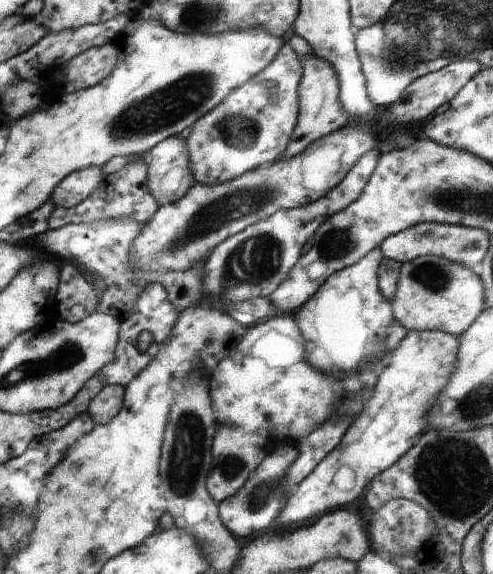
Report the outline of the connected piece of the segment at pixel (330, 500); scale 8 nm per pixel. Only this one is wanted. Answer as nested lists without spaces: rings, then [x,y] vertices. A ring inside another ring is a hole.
[[[408,331],[400,346],[389,354],[370,400],[352,421],[340,444],[312,470],[286,500],[278,526],[294,526],[352,504],[381,472],[406,454],[429,428],[430,410],[450,384],[460,340],[444,331]]]

